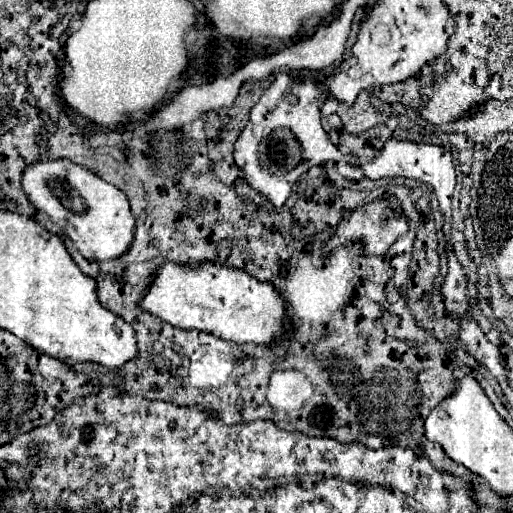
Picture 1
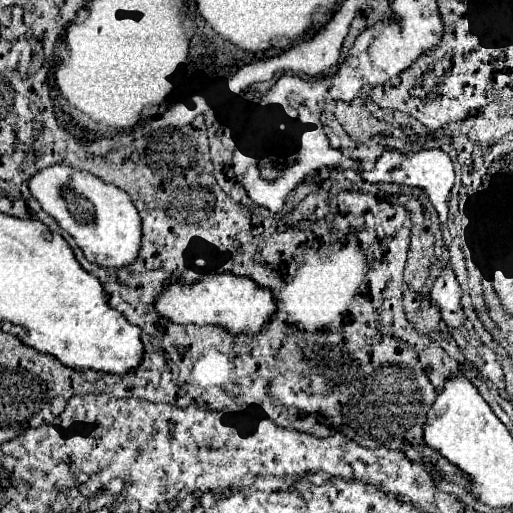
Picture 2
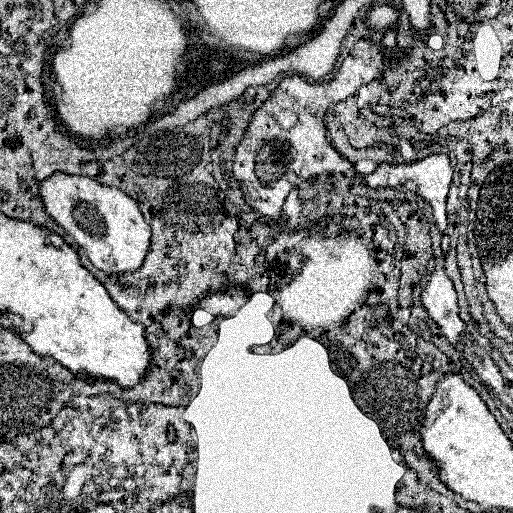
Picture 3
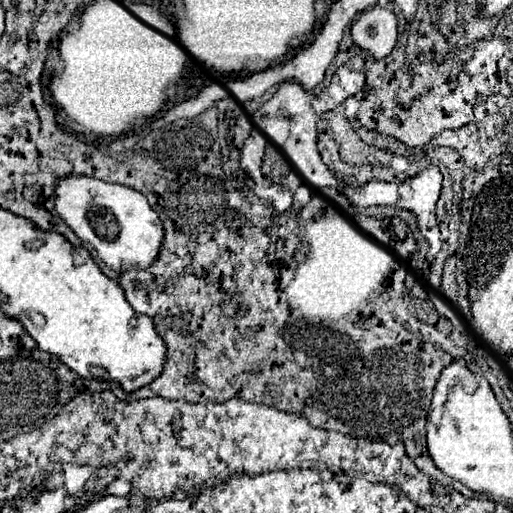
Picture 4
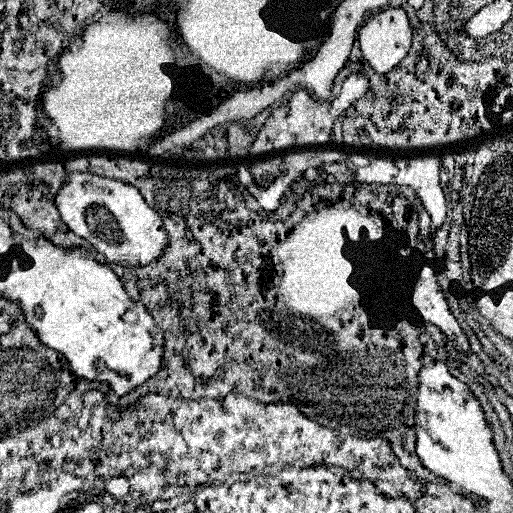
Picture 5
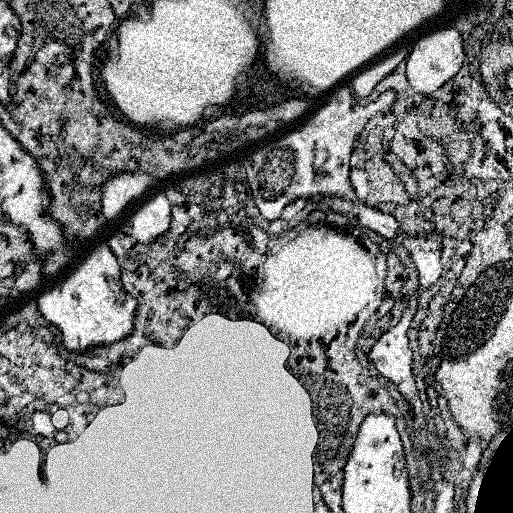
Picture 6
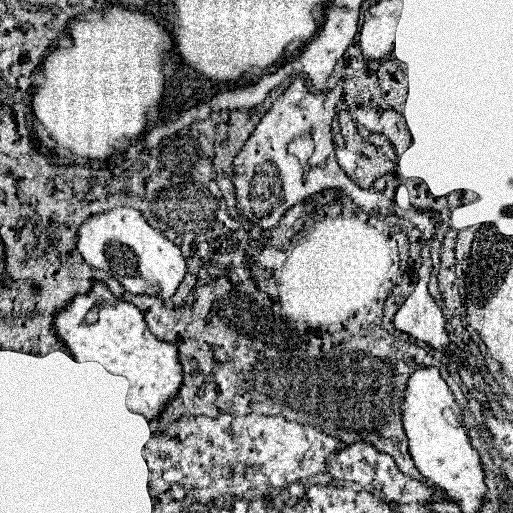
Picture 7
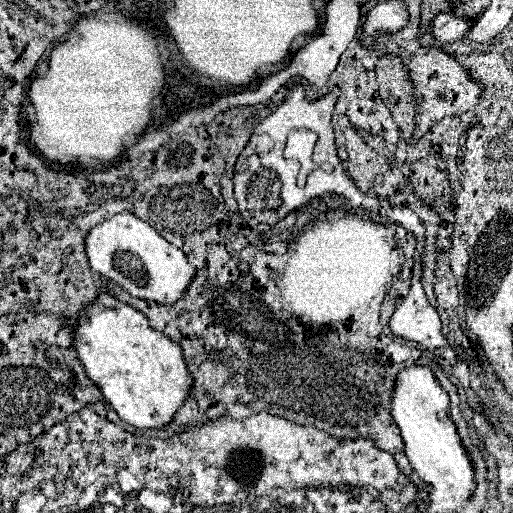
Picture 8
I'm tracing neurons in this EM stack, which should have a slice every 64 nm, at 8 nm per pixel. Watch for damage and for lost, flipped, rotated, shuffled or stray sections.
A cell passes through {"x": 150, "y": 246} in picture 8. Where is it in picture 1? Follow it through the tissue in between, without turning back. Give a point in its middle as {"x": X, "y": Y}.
{"x": 98, "y": 216}

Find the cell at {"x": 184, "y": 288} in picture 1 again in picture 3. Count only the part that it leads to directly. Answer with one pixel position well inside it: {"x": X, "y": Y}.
{"x": 235, "y": 303}

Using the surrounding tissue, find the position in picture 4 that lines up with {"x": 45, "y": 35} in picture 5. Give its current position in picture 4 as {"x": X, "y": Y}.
{"x": 49, "y": 10}

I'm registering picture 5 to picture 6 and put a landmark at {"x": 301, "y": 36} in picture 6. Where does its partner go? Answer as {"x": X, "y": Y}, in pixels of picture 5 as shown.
{"x": 220, "y": 38}

